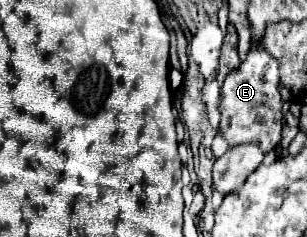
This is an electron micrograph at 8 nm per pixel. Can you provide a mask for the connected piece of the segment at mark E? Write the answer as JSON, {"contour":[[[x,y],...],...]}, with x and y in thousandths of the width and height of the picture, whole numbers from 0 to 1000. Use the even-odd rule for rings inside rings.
{"contour":[[[818,207],[798,266],[752,300],[720,367],[720,570],[746,612],[837,603],[863,646],[896,637],[915,586],[915,477],[922,418],[909,401],[909,266],[883,232],[863,232],[850,207]]]}

